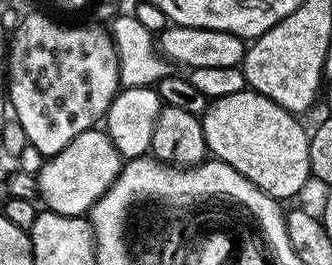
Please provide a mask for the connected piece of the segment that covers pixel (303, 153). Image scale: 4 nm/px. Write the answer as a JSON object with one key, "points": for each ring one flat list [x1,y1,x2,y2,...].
{"points":[[252,90,213,100,200,117,205,147,212,159,227,162,247,182,255,182,259,190,282,202,299,195,311,180,310,133,297,120,294,113]]}

